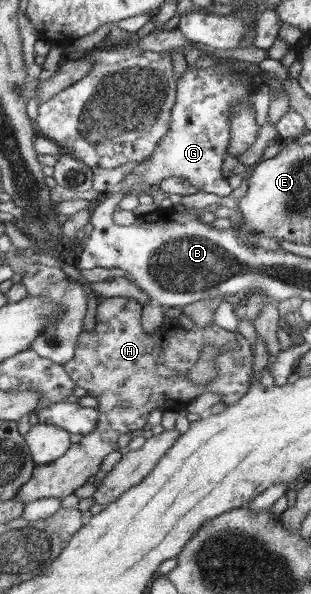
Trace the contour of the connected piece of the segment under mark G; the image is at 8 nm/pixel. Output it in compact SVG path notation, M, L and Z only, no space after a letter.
M187 67L187 71L183 73L183 77L181 79L176 79L176 101L174 105L174 109L172 110L172 122L169 127L168 134L165 135L163 139L161 139L159 145L156 147L156 151L153 151L153 154L150 155L149 158L146 158L143 162L140 162L140 165L137 165L123 181L121 181L120 189L123 191L129 190L129 186L133 184L133 182L139 182L139 184L143 184L145 187L151 187L152 185L161 185L161 181L166 181L169 177L173 176L175 179L187 178L189 183L193 184L193 186L197 186L199 191L204 191L207 193L214 193L215 195L219 195L219 197L229 197L232 195L233 189L229 182L223 178L223 171L221 170L221 165L225 159L225 153L228 151L228 146L231 145L232 133L231 133L231 124L228 123L229 118L229 108L231 108L231 102L237 102L237 100L241 100L241 98L249 98L249 102L251 101L251 96L255 93L255 87L249 87L249 85L245 85L240 80L241 72L233 73L233 75L229 75L229 73L223 73L219 71L217 67L199 67L199 69L195 69L195 67Z

